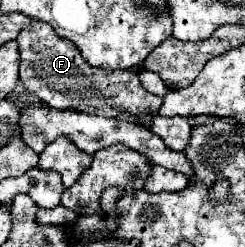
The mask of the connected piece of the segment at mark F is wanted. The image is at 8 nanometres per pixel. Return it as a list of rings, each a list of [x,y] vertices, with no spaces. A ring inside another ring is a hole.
[[[30,19],[17,37],[20,52],[20,81],[24,87],[36,95],[42,103],[54,109],[76,109],[88,115],[116,117],[118,113],[156,113],[162,97],[148,93],[138,79],[136,71],[108,71],[102,67],[92,67],[82,57],[80,49],[72,41],[58,37],[52,25]],[[106,97],[116,97],[106,101]]]

